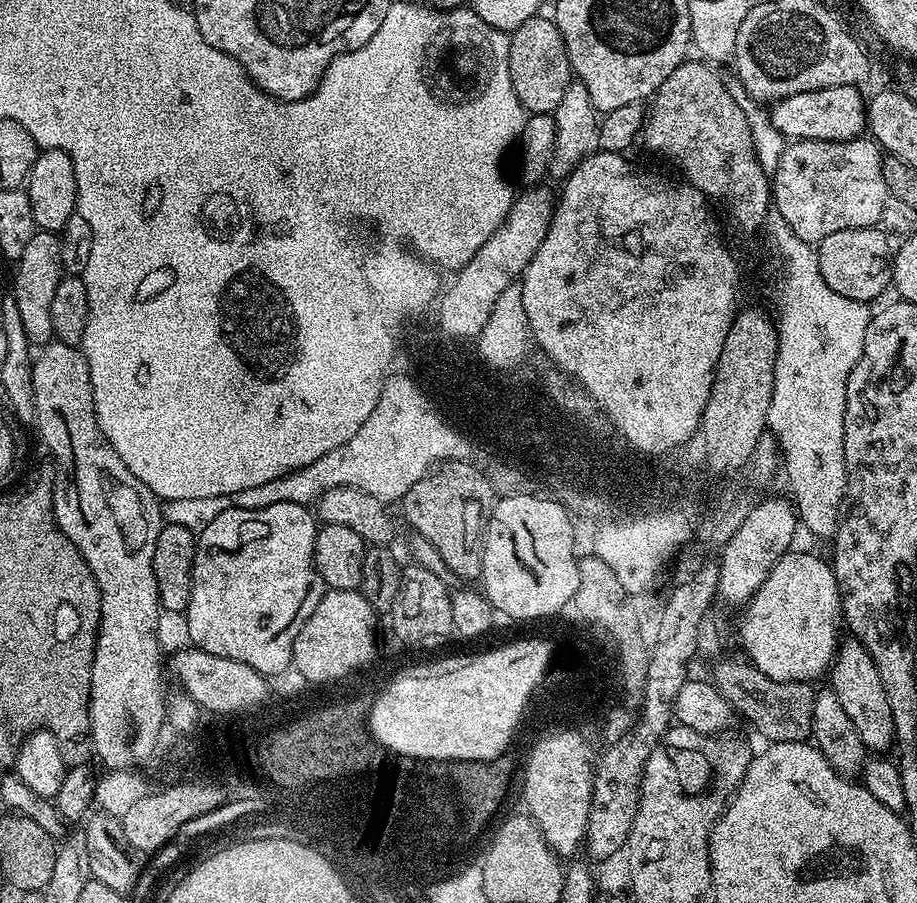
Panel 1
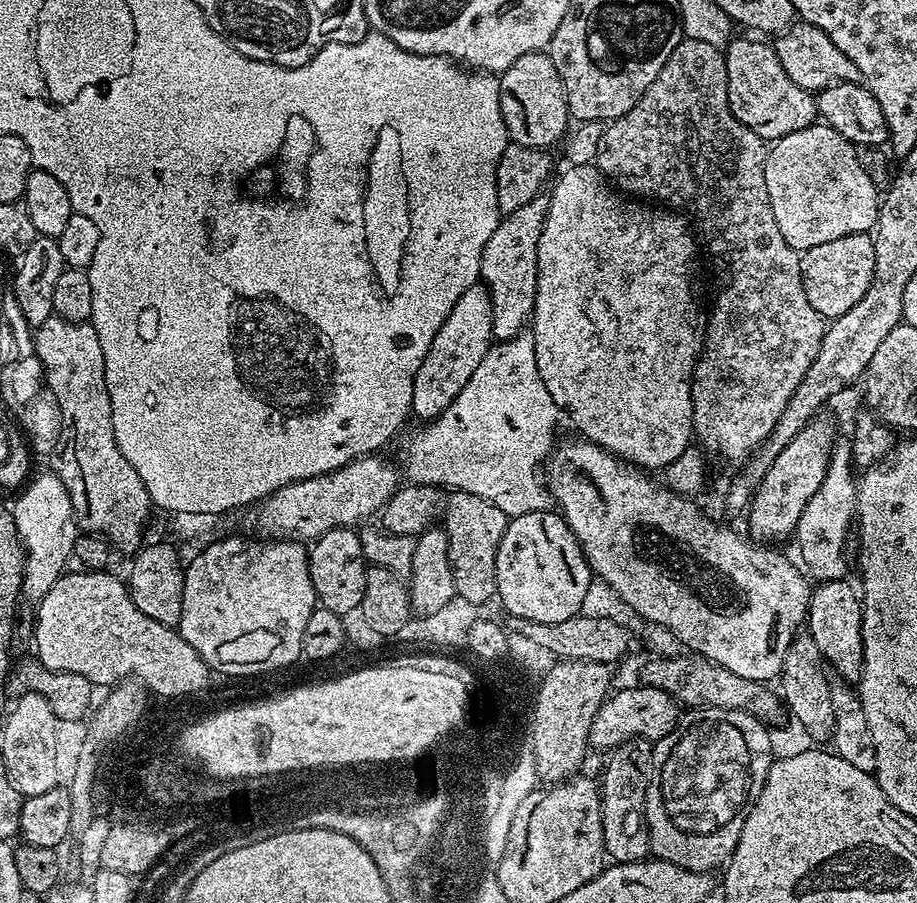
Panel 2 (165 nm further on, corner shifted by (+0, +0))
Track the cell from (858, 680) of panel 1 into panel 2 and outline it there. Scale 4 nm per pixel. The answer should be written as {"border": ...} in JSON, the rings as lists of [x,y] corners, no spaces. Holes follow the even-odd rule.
{"border":[[[848,578],[840,580],[826,580],[817,583],[812,588],[812,597],[808,599],[808,618],[806,621],[807,635],[814,638],[818,650],[822,650],[824,663],[833,673],[840,674],[839,679],[844,682],[856,682],[864,673],[864,643],[862,642],[862,603],[861,593],[857,585]]]}

